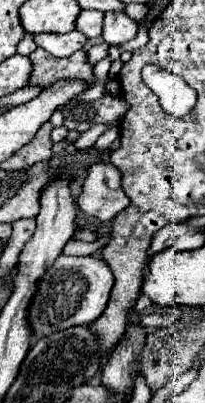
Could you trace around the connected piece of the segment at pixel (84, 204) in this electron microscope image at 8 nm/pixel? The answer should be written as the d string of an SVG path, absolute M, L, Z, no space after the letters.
M94 164L82 184L78 206L86 216L110 222L130 204L120 184L120 172L112 164Z

